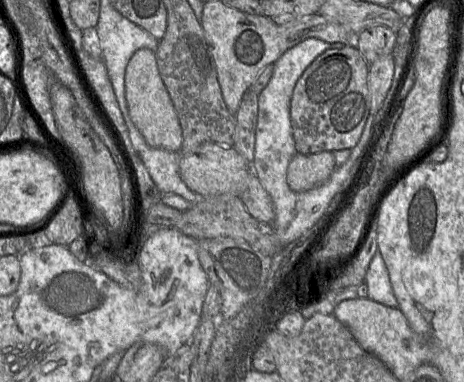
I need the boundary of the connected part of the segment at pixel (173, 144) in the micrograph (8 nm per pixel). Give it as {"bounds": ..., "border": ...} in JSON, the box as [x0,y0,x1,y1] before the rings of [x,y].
{"bounds":[125,48,182,152],"border":[[[141,48],[132,55],[125,73],[125,96],[130,117],[147,144],[154,148],[180,152],[182,128],[170,95],[159,73],[154,51]]]}

